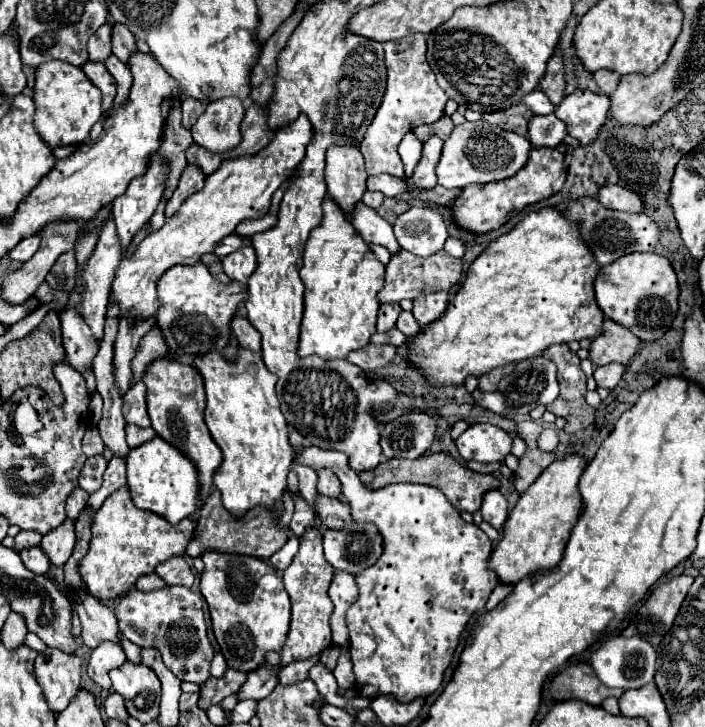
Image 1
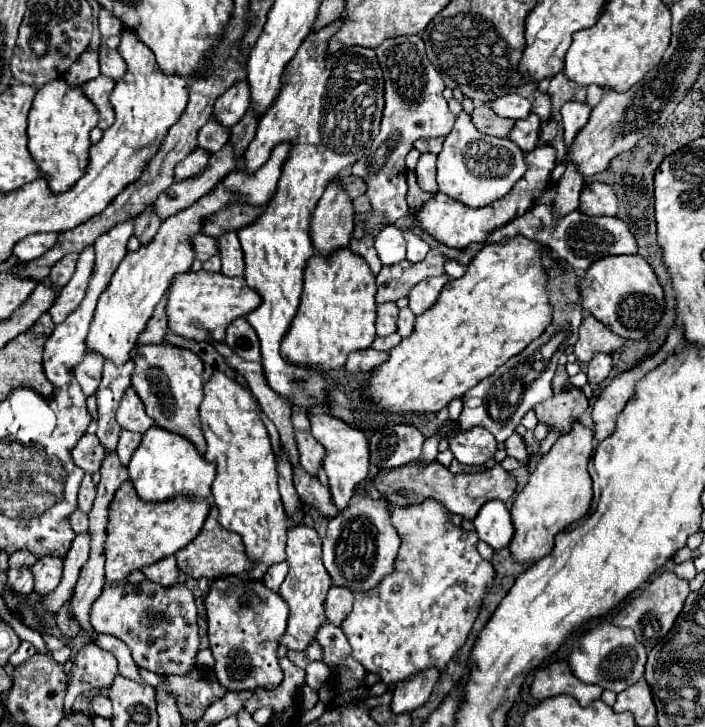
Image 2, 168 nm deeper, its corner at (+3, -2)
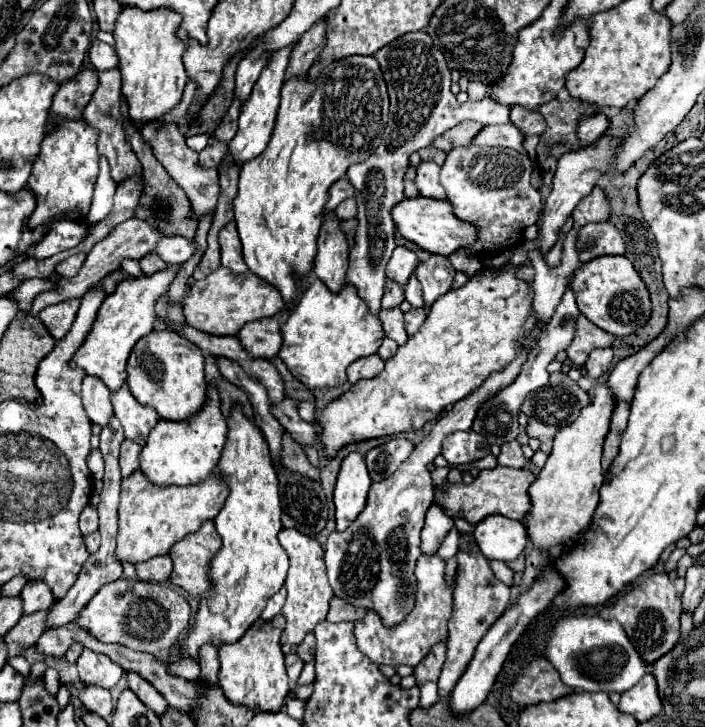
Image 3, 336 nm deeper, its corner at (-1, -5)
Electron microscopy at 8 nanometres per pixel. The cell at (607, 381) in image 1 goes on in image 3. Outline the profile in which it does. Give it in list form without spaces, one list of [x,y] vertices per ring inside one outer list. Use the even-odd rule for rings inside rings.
[[[611,348],[593,350],[593,352],[589,354],[589,360],[585,362],[587,374],[589,374],[591,378],[601,378],[601,376],[609,370],[611,360],[613,360],[613,350],[611,350]]]

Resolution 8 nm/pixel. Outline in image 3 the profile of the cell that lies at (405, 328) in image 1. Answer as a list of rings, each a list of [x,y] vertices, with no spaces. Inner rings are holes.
[[[411,308],[411,310],[405,314],[405,328],[407,328],[407,334],[409,334],[409,336],[413,336],[413,334],[419,330],[419,326],[421,326],[423,320],[425,320],[425,316],[427,316],[427,310],[425,310],[425,308]]]

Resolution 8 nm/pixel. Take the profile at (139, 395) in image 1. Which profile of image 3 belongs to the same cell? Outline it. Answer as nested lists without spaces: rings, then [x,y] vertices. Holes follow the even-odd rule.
[[[127,386],[113,392],[111,402],[113,402],[115,416],[119,418],[125,430],[125,438],[143,446],[147,442],[149,432],[159,422],[157,412],[153,412],[153,408],[139,404]]]

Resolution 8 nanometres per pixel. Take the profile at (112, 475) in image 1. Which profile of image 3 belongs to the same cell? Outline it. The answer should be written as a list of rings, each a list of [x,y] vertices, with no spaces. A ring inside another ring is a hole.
[[[49,610],[27,614],[17,622],[17,628],[11,628],[5,634],[5,640],[9,640],[9,658],[21,654],[23,648],[33,646],[39,640],[39,636],[45,632],[47,616],[49,616]]]

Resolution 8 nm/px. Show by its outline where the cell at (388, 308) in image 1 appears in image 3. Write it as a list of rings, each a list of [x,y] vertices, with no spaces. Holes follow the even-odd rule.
[[[399,308],[381,310],[379,318],[383,322],[383,330],[385,330],[387,338],[395,340],[397,344],[405,344],[407,342],[407,332],[403,328],[403,312]]]

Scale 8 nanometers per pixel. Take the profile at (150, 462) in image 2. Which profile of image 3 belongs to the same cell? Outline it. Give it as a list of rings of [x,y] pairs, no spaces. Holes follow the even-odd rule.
[[[209,386],[205,412],[197,414],[193,420],[167,422],[159,418],[139,456],[141,472],[155,486],[173,486],[173,484],[189,486],[205,482],[217,468],[225,440],[227,440],[227,422],[225,416],[221,414],[221,400],[217,388]]]

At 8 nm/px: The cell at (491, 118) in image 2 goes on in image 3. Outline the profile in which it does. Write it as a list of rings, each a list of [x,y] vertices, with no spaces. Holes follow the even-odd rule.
[[[463,122],[457,124],[455,128],[451,128],[449,132],[445,132],[445,136],[439,136],[433,146],[441,148],[445,152],[449,152],[455,146],[467,146],[473,142],[473,136],[477,136],[477,132],[481,132],[485,126],[477,124],[477,122]]]

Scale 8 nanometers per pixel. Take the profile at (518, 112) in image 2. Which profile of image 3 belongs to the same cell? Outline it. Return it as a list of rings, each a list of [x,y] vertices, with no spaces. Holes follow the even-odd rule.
[[[411,32],[405,34],[391,44],[383,46],[375,54],[391,98],[389,124],[383,132],[383,142],[379,148],[361,164],[353,164],[347,172],[347,178],[355,186],[355,198],[359,204],[357,210],[357,234],[355,246],[349,254],[349,270],[347,282],[353,284],[361,298],[367,300],[371,312],[381,310],[381,296],[385,286],[385,264],[395,248],[395,224],[391,218],[391,210],[405,200],[403,194],[403,176],[409,168],[407,158],[429,146],[437,136],[445,134],[449,128],[457,126],[463,120],[475,120],[485,126],[507,124],[509,122],[509,106],[499,104],[489,94],[481,102],[465,102],[459,104],[451,94],[451,72],[445,64],[441,52],[433,46],[433,40],[427,32]],[[383,172],[383,184],[381,184]]]

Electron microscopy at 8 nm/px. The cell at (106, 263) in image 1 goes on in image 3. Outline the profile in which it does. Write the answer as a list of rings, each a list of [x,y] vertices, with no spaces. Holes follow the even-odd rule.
[[[73,298],[73,300],[65,300],[61,304],[53,304],[53,306],[47,306],[45,310],[41,310],[39,318],[49,328],[49,332],[53,334],[55,340],[61,340],[69,332],[71,324],[75,320],[75,314],[79,310],[79,304],[81,304],[81,298]]]

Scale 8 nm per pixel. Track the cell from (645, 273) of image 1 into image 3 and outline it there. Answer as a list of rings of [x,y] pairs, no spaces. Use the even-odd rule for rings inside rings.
[[[599,256],[587,264],[581,264],[575,270],[573,292],[577,296],[581,314],[613,336],[629,336],[645,326],[651,318],[649,290],[627,256]]]

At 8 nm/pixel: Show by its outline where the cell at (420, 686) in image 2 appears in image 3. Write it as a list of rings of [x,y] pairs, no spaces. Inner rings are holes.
[[[437,644],[437,648],[433,648],[433,652],[429,652],[425,662],[421,662],[413,670],[417,686],[421,686],[425,682],[437,682],[441,668],[443,668],[443,662],[445,662],[445,644]]]

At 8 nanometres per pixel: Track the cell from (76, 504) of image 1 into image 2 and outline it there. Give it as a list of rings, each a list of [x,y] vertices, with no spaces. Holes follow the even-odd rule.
[[[77,509],[77,511],[69,517],[69,521],[71,521],[71,527],[73,527],[75,533],[85,533],[85,529],[87,529],[87,515],[85,515],[83,511]]]

